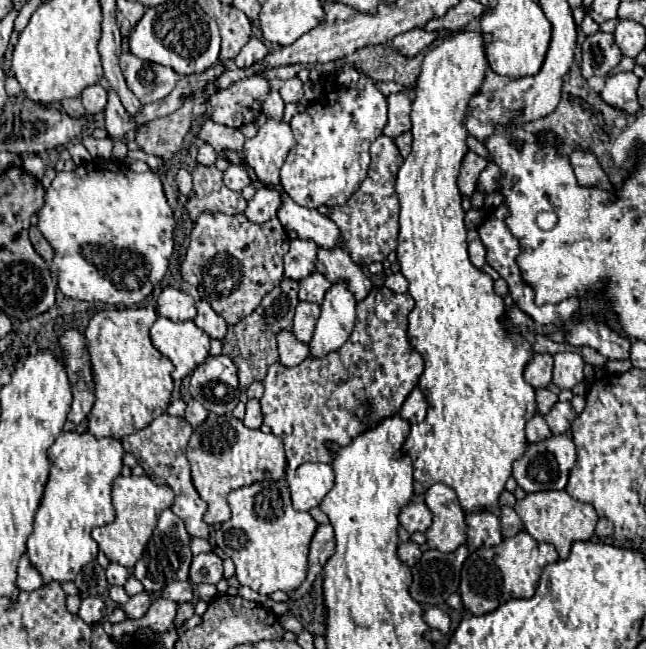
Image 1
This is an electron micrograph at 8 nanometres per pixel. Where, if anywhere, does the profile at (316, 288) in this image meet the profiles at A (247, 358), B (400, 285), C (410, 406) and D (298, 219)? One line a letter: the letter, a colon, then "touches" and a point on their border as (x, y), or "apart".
A: touches (297, 291)
B: apart
C: apart
D: apart

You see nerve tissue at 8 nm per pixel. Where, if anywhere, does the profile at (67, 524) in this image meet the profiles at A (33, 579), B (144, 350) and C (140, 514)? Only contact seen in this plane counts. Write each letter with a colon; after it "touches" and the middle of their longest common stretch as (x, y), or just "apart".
A: touches (35, 568)
B: touches (102, 437)
C: touches (113, 517)

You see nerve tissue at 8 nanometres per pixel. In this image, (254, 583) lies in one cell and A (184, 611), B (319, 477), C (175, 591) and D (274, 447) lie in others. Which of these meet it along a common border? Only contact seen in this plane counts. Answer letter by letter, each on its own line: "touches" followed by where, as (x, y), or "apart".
A: apart
B: touches (291, 499)
C: apart
D: touches (241, 487)

